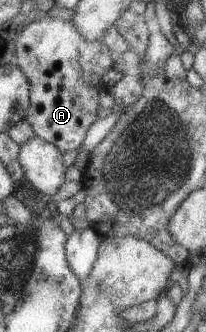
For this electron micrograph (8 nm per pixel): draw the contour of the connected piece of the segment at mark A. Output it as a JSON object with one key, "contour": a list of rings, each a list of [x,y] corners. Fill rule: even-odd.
{"contour":[[[41,17],[23,27],[16,38],[16,62],[29,83],[30,106],[23,114],[32,131],[41,140],[53,144],[60,153],[79,148],[89,125],[97,119],[97,98],[103,90],[101,77],[112,68],[115,55],[109,51],[103,42],[87,42],[81,38],[70,20]]]}

